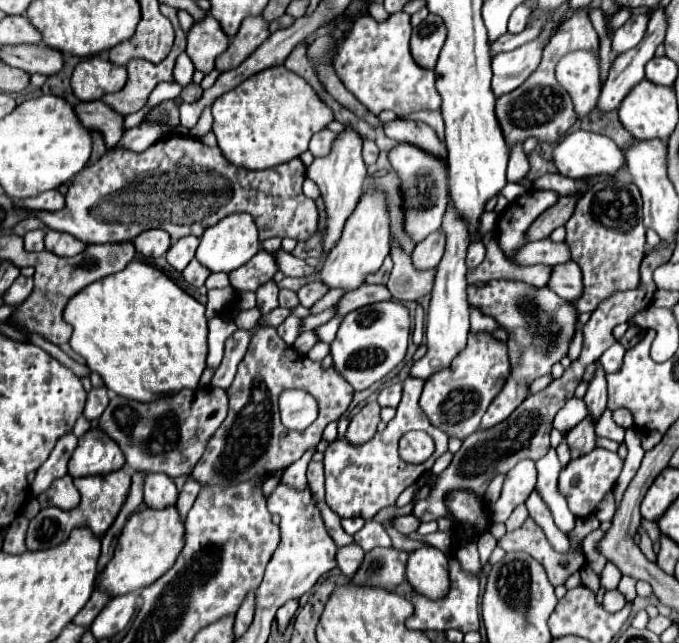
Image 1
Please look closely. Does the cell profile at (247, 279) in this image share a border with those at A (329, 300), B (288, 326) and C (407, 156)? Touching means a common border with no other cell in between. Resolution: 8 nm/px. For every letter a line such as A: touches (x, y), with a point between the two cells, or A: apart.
A: apart
B: apart
C: apart

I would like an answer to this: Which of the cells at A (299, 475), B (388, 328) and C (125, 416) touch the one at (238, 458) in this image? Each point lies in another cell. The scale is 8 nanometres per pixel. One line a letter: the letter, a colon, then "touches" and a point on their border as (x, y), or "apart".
A: touches (300, 457)
B: touches (343, 378)
C: touches (213, 434)

